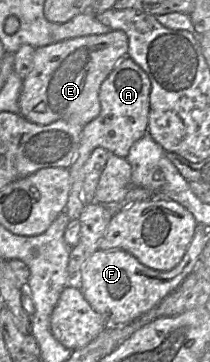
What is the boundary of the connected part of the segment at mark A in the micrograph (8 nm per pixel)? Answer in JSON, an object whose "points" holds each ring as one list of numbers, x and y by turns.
{"points":[[128,55,119,61,101,84,99,89,100,113,83,127,77,154,68,169,71,187,65,211,70,219,78,218,86,204,83,199,83,167,92,151,101,147,110,154,127,158,132,145,148,133,150,92,151,82,148,75]]}

